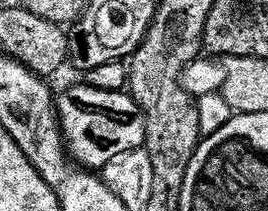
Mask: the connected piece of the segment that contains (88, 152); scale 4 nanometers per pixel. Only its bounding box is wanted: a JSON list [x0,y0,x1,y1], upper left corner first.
[56,83,145,170]

